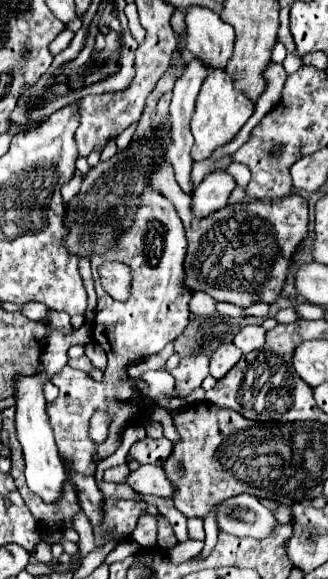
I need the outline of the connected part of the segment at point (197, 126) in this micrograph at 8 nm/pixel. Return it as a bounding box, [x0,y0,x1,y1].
[191,72,253,162]

